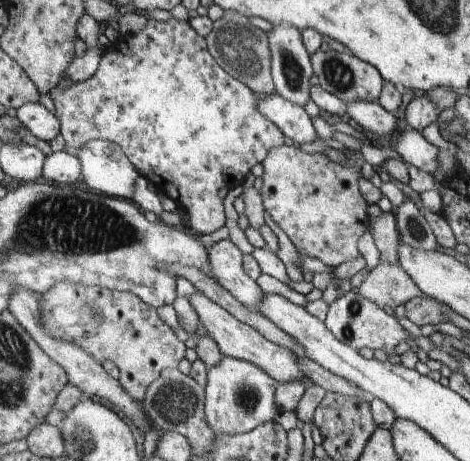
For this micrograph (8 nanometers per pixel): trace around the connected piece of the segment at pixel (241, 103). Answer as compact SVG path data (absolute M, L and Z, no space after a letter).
M174 17L164 22L148 18L148 23L143 30L137 34L130 34L127 37L120 36L119 40L113 46L108 47L102 52L98 69L91 78L81 82L78 81L64 90L52 89L52 92L49 92L49 94L52 102L55 104L54 113L60 117L63 123L61 134L65 142L64 150L70 154L75 154L78 148L96 139L112 141L113 143L119 144L131 159L132 164L139 169L139 174L146 178L146 180L149 180L149 182L152 182L152 184L155 184L160 192L166 190L167 193L168 190L174 190L174 188L178 190L176 194L166 195L172 198L178 204L179 208L183 208L188 213L189 222L187 229L200 235L214 232L220 226L225 225L224 204L222 204L222 200L218 196L220 188L222 186L234 186L234 184L244 182L244 176L246 176L246 172L252 170L252 166L256 166L260 162L262 163L268 154L270 154L271 148L284 144L285 134L282 130L274 122L269 121L257 109L259 102L258 96L251 91L251 88L248 88L248 85L236 80L235 77L216 62L215 57L211 55L211 51L207 47L207 40L192 28L189 21L180 21Z

